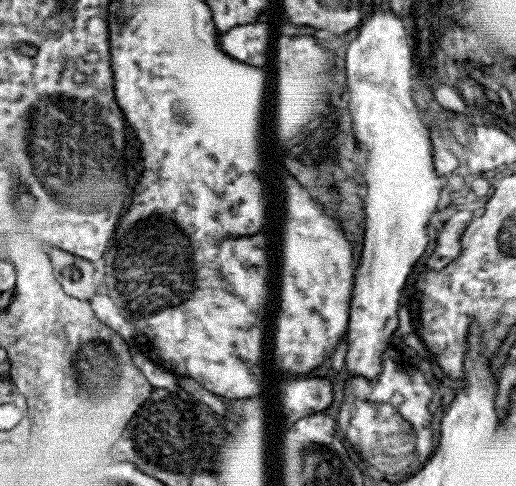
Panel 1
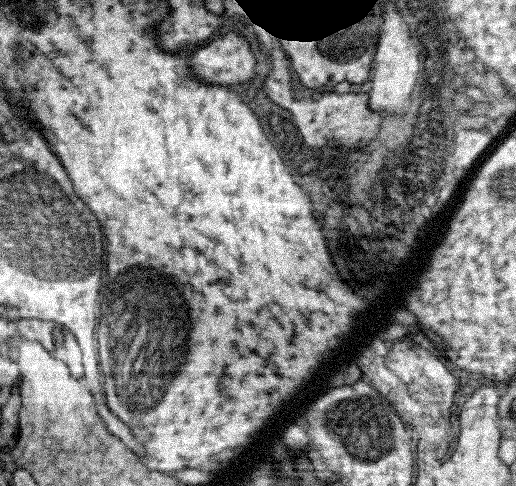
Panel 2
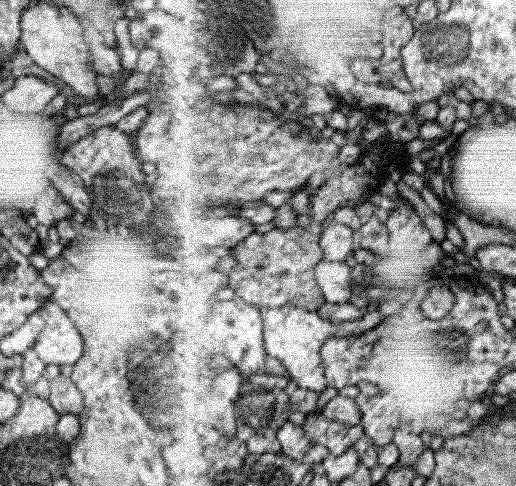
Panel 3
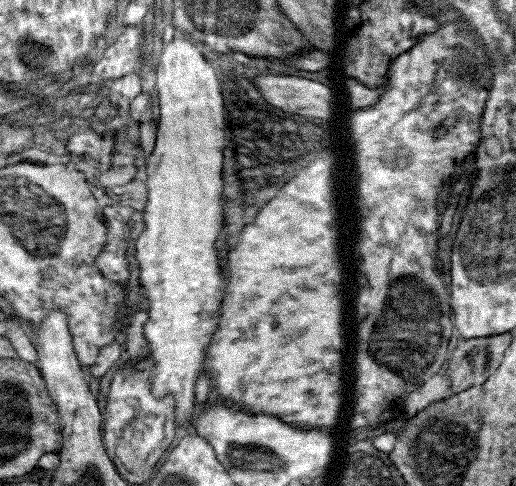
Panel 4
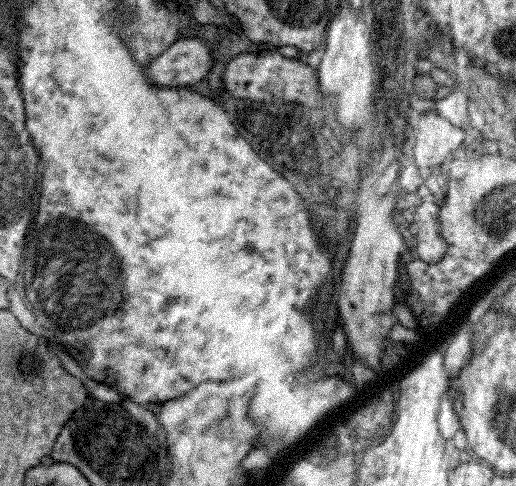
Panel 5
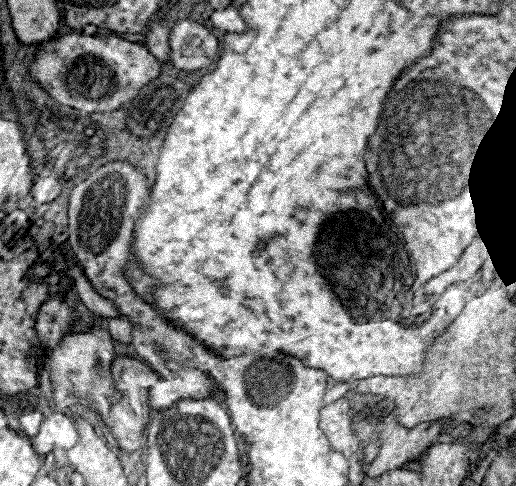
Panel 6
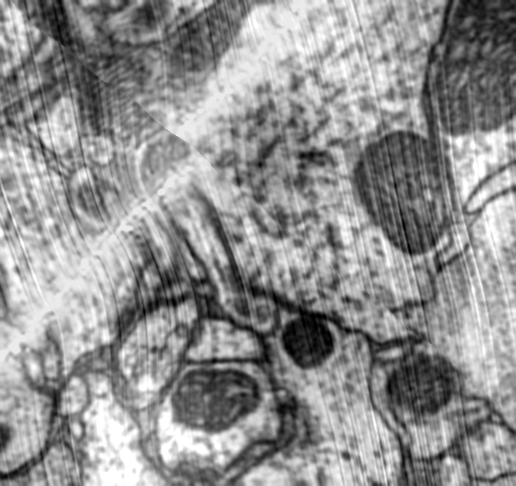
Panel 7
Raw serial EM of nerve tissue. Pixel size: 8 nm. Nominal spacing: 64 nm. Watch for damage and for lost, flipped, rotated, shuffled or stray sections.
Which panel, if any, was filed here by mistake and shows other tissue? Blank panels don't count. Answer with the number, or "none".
3

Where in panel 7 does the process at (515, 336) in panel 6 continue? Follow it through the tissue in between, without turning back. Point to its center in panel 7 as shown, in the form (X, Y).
(489, 306)

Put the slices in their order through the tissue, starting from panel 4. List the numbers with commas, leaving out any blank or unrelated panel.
4, 1, 5, 2, 7, 6

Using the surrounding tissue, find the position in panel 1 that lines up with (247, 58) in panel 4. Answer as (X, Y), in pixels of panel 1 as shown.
(320, 29)

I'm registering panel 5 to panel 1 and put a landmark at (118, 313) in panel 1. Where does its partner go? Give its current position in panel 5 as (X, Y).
(47, 323)

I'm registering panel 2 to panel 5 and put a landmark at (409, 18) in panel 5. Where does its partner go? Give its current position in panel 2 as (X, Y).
(454, 42)

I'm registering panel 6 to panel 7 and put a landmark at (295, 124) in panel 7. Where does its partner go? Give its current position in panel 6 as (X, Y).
(243, 210)

